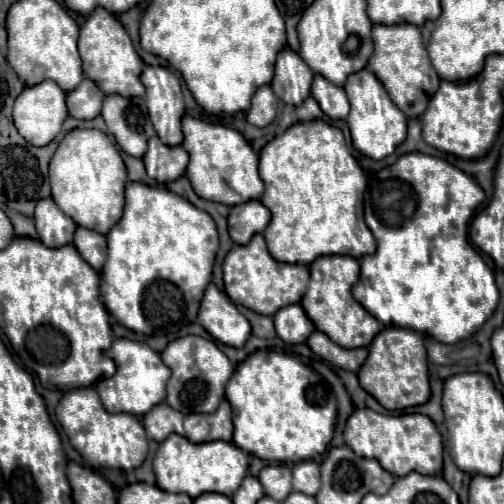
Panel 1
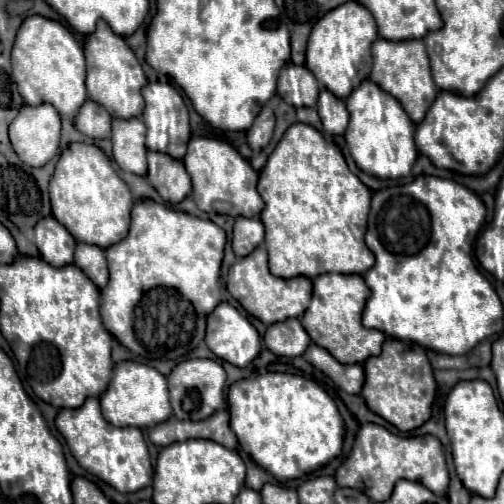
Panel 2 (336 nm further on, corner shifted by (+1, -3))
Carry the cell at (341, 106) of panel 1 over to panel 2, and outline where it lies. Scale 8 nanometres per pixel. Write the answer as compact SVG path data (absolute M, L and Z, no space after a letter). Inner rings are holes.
M326 88L320 90L320 98L318 98L318 114L322 118L324 124L324 132L328 134L344 134L346 126L348 126L348 110L344 100L336 98L334 94L330 94Z

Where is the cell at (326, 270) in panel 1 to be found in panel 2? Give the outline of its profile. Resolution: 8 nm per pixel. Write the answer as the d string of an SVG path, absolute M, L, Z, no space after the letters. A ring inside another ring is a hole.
M320 274L314 282L312 304L300 318L304 330L310 334L314 344L330 350L342 364L364 364L366 358L380 354L384 334L380 330L366 330L362 326L362 310L370 296L368 286L358 274Z

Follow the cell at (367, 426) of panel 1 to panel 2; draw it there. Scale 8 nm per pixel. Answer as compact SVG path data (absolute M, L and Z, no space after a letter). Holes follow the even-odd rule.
M378 424L360 426L350 456L336 472L338 486L350 486L354 490L362 490L372 502L384 502L386 498L390 498L394 484L400 478L420 482L434 494L442 494L442 496L446 494L450 484L450 474L438 438L434 436L402 438Z

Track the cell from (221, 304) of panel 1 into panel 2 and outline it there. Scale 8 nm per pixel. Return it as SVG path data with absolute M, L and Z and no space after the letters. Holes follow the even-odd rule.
M220 302L208 316L206 346L238 368L246 368L262 350L256 328L228 302Z

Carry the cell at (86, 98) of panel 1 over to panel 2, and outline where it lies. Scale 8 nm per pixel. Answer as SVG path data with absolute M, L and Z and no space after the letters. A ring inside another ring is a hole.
M92 100L84 102L84 106L80 108L80 112L74 120L76 128L94 140L110 138L110 122L112 122L112 118L106 112L106 108Z

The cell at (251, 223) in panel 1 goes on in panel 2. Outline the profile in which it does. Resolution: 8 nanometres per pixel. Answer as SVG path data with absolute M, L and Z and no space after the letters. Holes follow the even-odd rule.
M238 218L232 234L232 248L238 258L244 258L264 242L262 222L258 218Z

